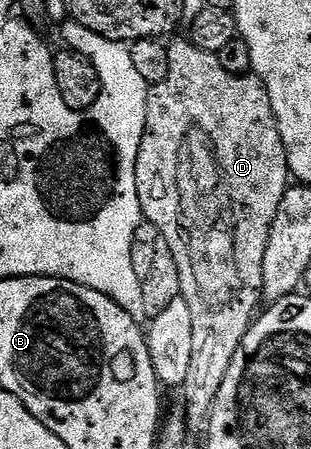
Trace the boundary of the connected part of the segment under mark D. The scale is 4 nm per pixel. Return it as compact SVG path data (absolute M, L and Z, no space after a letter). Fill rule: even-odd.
M192 39L168 41L170 65L167 78L163 82L152 85L148 89L144 106L147 112L147 126L143 146L139 150L137 159L137 189L139 190L139 202L141 203L142 217L148 223L159 226L163 238L171 246L171 255L175 258L175 266L179 266L179 282L181 283L180 299L191 306L191 367L187 374L187 382L183 382L179 389L180 395L185 395L183 407L188 420L188 427L204 429L209 423L209 415L213 412L213 403L217 400L219 390L223 386L223 378L227 378L227 370L231 370L231 358L239 350L247 330L253 325L258 315L257 303L262 303L263 297L263 256L267 251L268 239L271 238L272 223L275 222L275 214L278 213L279 204L291 185L289 167L287 166L287 150L283 146L283 138L279 134L279 122L275 118L275 110L271 108L271 98L267 94L267 86L255 75L231 74L219 62L217 53L208 52L197 47Z

